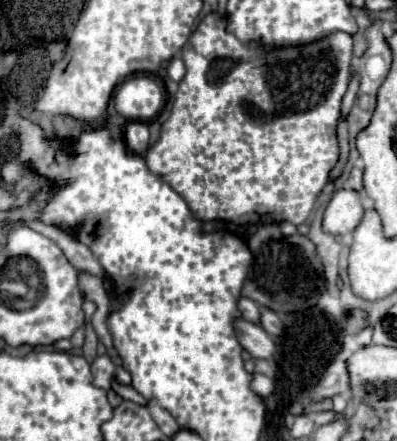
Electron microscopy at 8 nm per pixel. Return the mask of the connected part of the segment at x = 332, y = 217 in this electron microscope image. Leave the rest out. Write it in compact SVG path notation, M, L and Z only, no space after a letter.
M337 190L323 214L323 230L331 234L349 234L363 218L361 194L357 190Z

